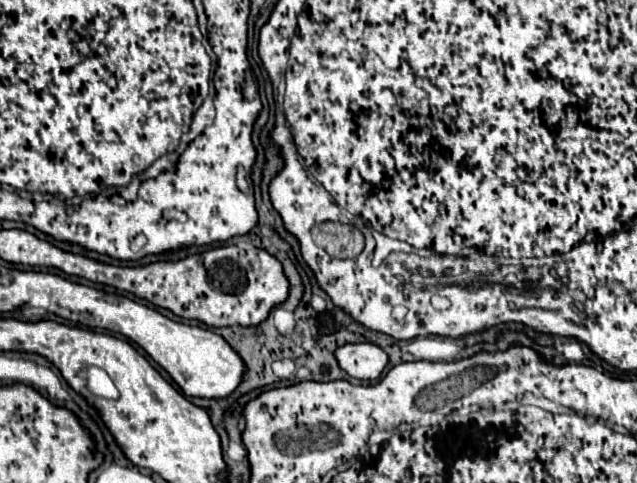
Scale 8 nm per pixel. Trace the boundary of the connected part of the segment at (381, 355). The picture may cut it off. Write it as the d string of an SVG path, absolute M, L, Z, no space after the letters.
M345 344L335 352L341 370L357 380L377 380L385 370L389 356L375 344Z

